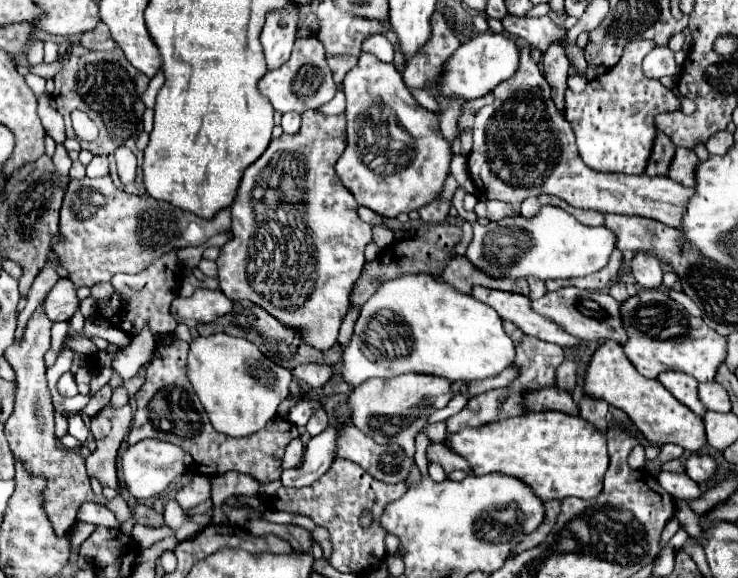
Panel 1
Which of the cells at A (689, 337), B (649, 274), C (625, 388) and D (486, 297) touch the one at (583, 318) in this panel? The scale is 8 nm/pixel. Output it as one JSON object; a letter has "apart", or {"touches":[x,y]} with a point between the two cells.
{"A":{"touches":[622,324]},"B":"apart","C":{"touches":[612,339]},"D":{"touches":[552,321]}}

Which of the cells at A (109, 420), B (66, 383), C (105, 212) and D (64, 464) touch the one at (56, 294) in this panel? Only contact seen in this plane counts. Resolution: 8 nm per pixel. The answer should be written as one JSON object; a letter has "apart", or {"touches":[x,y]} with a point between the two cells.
{"A":"apart","B":"apart","C":{"touches":[72,282]},"D":{"touches":[45,314]}}

